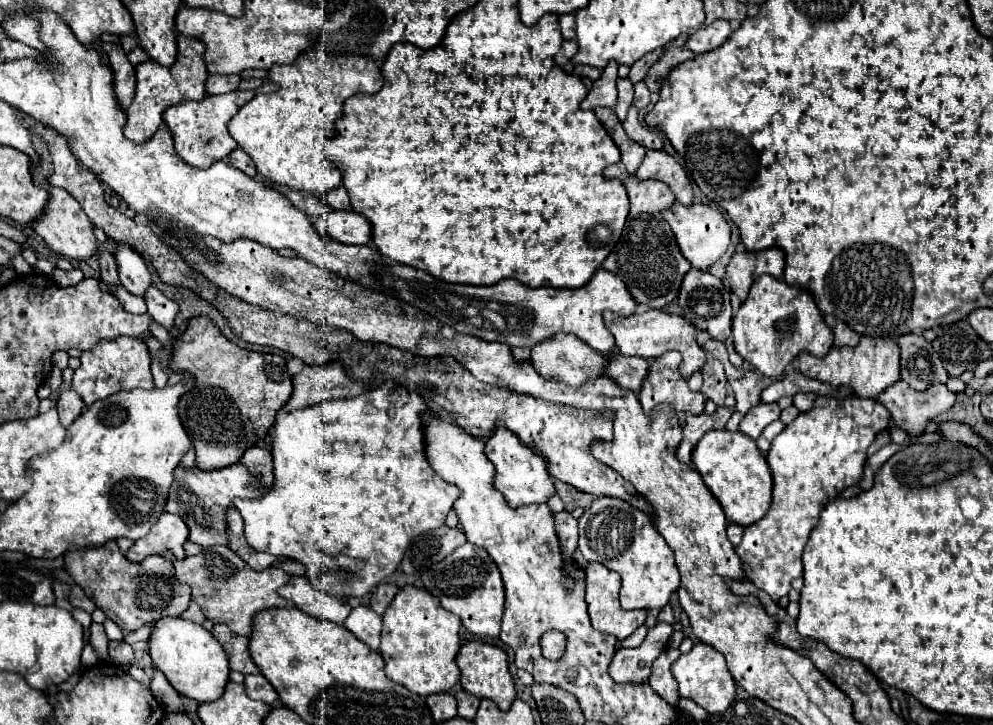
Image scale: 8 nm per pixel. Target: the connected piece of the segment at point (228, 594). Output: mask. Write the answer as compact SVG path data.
M210 546L200 554L190 556L186 560L176 560L172 552L164 552L176 568L176 578L192 588L192 600L202 608L208 620L224 622L238 636L250 636L254 628L254 616L262 610L270 608L292 608L290 600L284 600L278 594L278 588L284 586L292 576L282 568L268 568L262 572L250 570L250 566L228 546Z

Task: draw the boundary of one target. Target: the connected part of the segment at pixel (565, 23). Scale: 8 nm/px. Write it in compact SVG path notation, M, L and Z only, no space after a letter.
M560 14L560 28L562 28L562 38L564 40L574 40L576 38L576 26L574 26L574 14Z

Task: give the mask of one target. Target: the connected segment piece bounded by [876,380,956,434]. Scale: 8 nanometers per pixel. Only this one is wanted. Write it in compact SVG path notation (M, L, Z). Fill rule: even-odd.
M902 380L876 396L876 400L888 408L894 424L908 434L922 434L928 420L948 410L954 398L956 396L944 384L916 392Z

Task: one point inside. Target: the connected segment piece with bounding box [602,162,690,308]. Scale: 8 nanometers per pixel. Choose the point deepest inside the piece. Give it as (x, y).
(646, 258)

